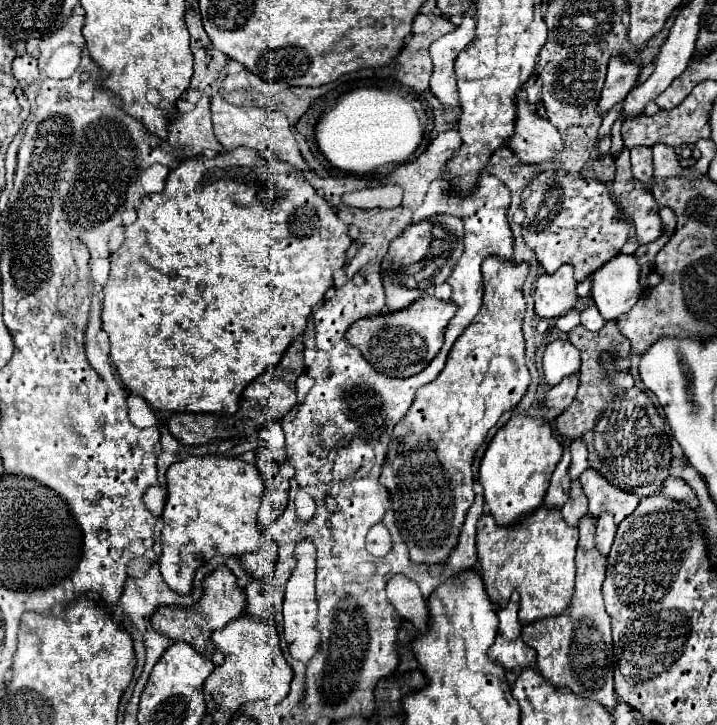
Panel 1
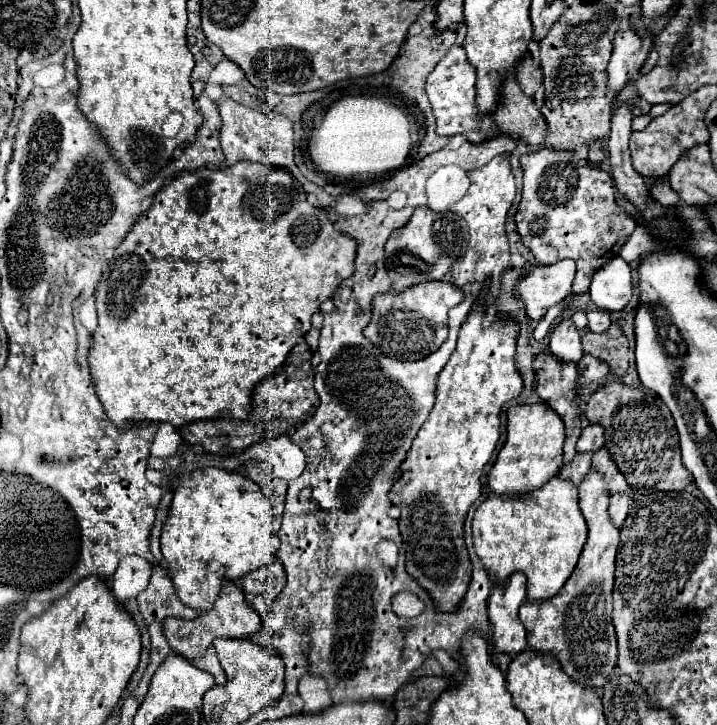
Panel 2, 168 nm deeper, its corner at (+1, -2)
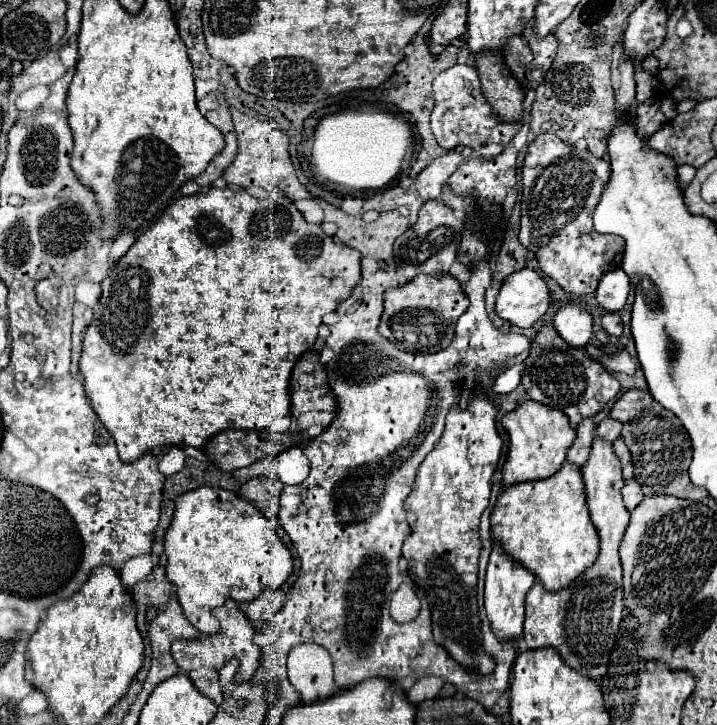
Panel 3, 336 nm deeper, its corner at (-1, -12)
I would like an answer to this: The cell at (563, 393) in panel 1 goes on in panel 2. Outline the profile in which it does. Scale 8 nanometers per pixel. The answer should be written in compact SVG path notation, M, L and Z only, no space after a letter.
M584 354L580 358L580 386L588 386L592 382L598 382L600 378L604 378L608 374L608 364L590 356L590 354Z

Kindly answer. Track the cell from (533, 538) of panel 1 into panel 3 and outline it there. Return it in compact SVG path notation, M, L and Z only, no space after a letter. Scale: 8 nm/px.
M564 462L554 478L504 488L490 514L490 532L492 540L530 570L548 592L570 586L598 558L598 532L588 516L584 482L570 462Z

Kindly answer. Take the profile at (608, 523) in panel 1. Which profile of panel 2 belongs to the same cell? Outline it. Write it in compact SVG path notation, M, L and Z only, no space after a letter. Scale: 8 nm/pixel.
M612 494L612 498L610 498L610 518L616 522L616 526L624 524L630 506L632 506L630 498L624 498L622 494Z

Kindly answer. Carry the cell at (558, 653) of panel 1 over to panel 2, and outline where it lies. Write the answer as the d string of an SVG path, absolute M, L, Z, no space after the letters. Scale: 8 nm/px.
M590 470L580 484L580 510L590 534L572 576L556 596L548 600L524 600L520 606L520 620L528 632L528 646L536 652L552 652L570 678L590 688L602 688L604 682L608 682L618 656L612 624L612 588L620 528L612 524L608 506L610 490L602 474Z

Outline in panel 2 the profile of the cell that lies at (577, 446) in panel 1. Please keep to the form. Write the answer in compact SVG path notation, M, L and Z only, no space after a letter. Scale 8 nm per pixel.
M588 424L578 438L576 450L578 452L596 452L604 446L604 428L600 424Z

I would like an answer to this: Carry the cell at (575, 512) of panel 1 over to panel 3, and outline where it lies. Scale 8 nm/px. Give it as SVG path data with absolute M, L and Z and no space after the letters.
M586 418L582 420L582 424L578 426L578 436L572 444L572 448L566 454L566 460L578 468L582 468L590 456L590 448L592 448L592 434L594 434L594 420Z

